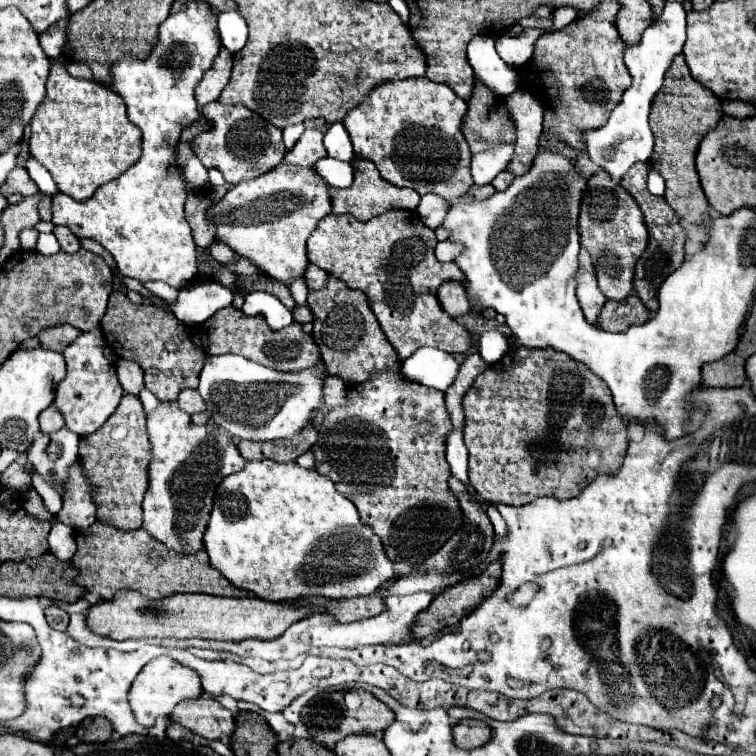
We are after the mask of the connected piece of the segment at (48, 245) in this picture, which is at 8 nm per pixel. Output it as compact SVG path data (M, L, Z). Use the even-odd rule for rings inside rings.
M52 232L39 234L36 244L36 251L38 251L38 253L45 256L50 256L56 255L56 253L60 250L60 245Z

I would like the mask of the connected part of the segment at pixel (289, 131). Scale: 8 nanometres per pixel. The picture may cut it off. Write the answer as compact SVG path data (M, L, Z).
M304 123L290 125L290 127L284 129L284 145L286 145L286 149L292 149L296 145L296 141L299 140L304 130Z

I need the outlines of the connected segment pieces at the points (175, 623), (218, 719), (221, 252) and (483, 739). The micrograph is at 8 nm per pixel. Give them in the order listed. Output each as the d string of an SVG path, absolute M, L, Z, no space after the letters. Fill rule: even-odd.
M120 591L110 601L92 605L86 613L86 625L90 631L110 637L114 641L140 639L140 637L176 637L176 639L222 639L222 641L244 641L244 639L276 639L292 623L310 615L312 607L298 607L292 603L274 603L266 599L232 599L214 595L172 595L160 601L150 601L138 591Z
M198 697L192 701L182 701L174 707L170 721L180 723L210 741L228 743L234 733L234 713L224 709L216 699Z
M216 241L212 247L210 247L210 255L218 261L218 263L228 263L232 259L236 259L236 253L222 241Z
M466 719L454 725L452 729L454 735L454 745L462 749L476 749L488 743L490 739L490 727L484 721L474 721Z

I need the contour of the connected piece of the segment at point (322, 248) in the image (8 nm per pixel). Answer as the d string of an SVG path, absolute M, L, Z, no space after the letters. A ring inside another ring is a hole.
M398 209L372 217L366 223L354 219L352 215L326 215L308 239L308 261L328 273L334 273L350 289L360 289L368 297L368 303L378 323L382 325L382 331L386 333L402 361L424 345L442 349L452 355L466 353L472 347L470 333L440 307L436 297L436 291L444 281L464 281L464 275L456 263L440 263L434 257L436 243L438 241L434 231L420 221L416 211Z

